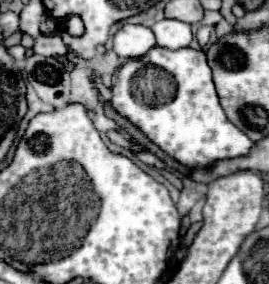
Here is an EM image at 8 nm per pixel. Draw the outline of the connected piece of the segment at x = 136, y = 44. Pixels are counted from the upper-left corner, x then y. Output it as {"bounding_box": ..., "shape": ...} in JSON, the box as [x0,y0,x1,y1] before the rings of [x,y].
{"bounding_box":[112,25,154,59],"shape":[[[122,25],[114,39],[112,39],[112,49],[118,57],[130,59],[130,57],[142,57],[150,47],[154,47],[154,33],[144,27],[144,25]]]}

